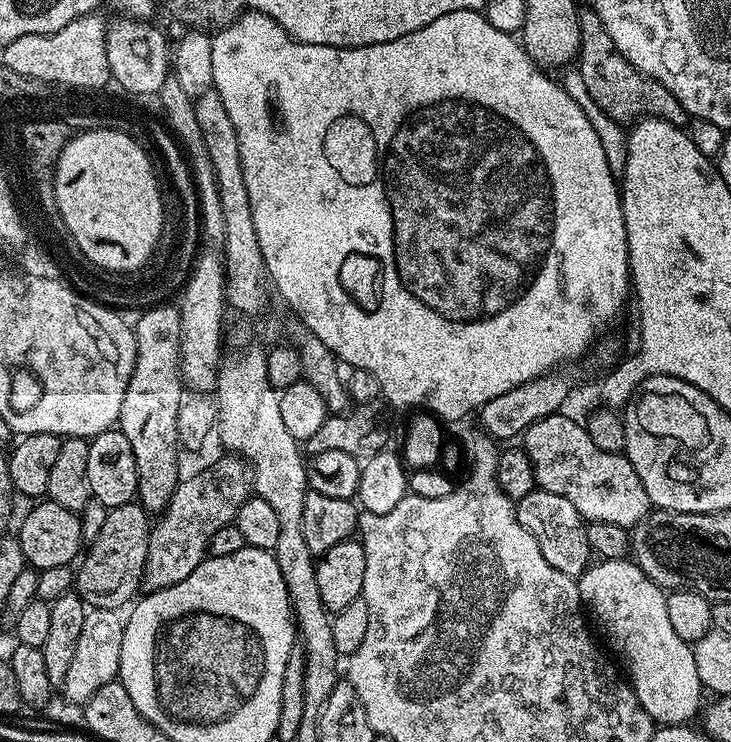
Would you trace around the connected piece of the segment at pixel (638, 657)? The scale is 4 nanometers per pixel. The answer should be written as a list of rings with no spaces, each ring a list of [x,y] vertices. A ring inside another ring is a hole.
[[[631,559],[589,563],[578,577],[580,602],[596,619],[608,644],[625,660],[623,671],[642,710],[657,725],[688,724],[701,707],[702,685],[694,662],[693,645],[678,638],[666,614],[666,592]]]

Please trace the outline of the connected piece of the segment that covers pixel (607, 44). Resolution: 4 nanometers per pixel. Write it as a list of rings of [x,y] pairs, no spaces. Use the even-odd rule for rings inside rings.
[[[581,11],[580,26],[578,70],[582,74],[582,82],[586,82],[586,91],[594,97],[594,102],[598,102],[598,106],[602,106],[607,116],[625,126],[650,116],[659,116],[661,120],[681,126],[689,123],[688,113],[678,102],[678,98],[674,98],[674,94],[670,94],[670,90],[662,86],[662,82],[630,66],[630,62],[614,46],[614,41],[606,32],[606,26],[602,26],[602,18],[598,18],[598,14]]]

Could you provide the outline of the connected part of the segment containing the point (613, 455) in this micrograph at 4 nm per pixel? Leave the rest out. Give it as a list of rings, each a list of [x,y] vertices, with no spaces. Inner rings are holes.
[[[564,415],[547,416],[524,429],[522,449],[533,464],[537,485],[562,495],[585,521],[635,528],[653,507],[646,486],[642,486],[642,478],[638,478],[638,470],[634,470],[623,452],[598,450],[598,446],[590,442],[587,427],[583,423],[575,424]]]

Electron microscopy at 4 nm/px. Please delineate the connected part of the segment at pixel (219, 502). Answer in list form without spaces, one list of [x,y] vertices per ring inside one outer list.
[[[224,454],[217,464],[196,472],[193,476],[185,475],[174,490],[174,498],[159,513],[160,520],[151,525],[146,550],[146,566],[142,588],[145,593],[157,592],[174,582],[190,575],[209,555],[210,538],[222,526],[233,523],[236,511],[250,495],[250,469],[235,454]]]

